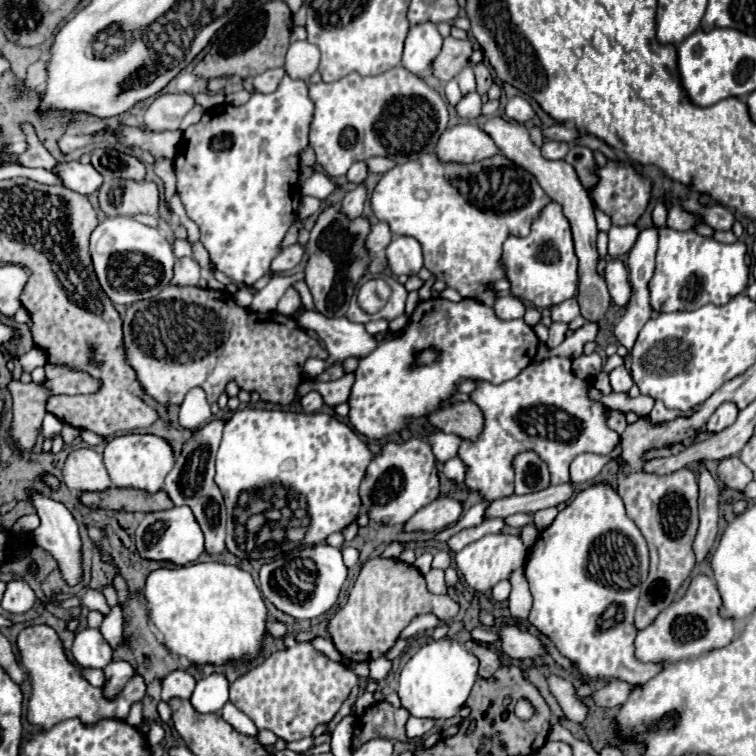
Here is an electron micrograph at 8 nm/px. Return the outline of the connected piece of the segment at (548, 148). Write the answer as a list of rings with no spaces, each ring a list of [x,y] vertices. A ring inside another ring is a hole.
[[[548,140],[548,142],[544,142],[544,146],[542,146],[542,156],[544,156],[546,160],[564,160],[566,152],[568,152],[568,144],[564,144],[564,142]]]

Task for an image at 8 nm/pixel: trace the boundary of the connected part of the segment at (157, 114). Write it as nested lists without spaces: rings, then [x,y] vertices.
[[[160,94],[144,114],[144,124],[152,132],[178,130],[182,118],[192,110],[190,94]]]

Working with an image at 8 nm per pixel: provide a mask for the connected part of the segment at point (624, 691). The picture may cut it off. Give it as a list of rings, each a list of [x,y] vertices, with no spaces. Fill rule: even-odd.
[[[610,680],[604,688],[596,690],[592,694],[592,700],[598,708],[616,708],[620,704],[624,704],[624,700],[628,698],[628,692],[632,692],[632,684],[622,682],[622,680]]]

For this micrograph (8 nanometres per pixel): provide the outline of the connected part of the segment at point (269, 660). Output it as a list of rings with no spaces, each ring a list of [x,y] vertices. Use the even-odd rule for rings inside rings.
[[[298,642],[292,648],[284,648],[268,654],[258,666],[238,676],[230,684],[230,702],[236,708],[240,708],[256,724],[258,730],[270,730],[278,738],[294,742],[310,736],[318,724],[326,724],[328,720],[332,720],[332,716],[340,710],[352,686],[356,684],[358,684],[358,676],[352,670],[348,670],[344,664],[330,660],[308,642]]]

